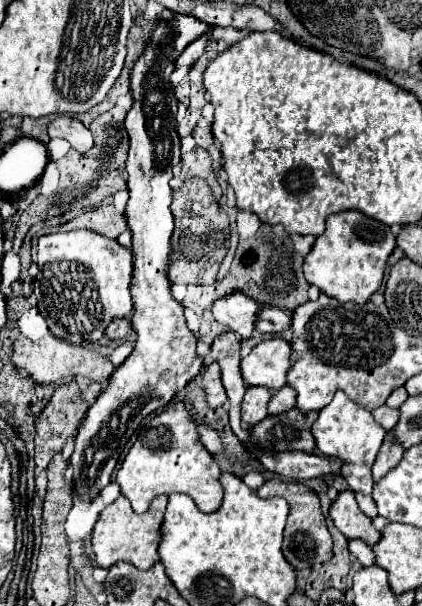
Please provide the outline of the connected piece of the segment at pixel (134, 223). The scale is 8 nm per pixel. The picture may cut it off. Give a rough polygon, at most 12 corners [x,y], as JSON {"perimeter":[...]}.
{"perimeter":[[161,19],[131,69],[137,343],[75,435],[95,501],[141,421],[203,367],[171,297],[177,49]]}

